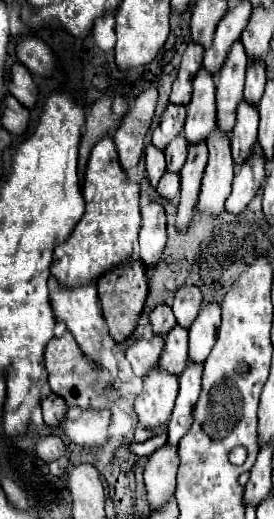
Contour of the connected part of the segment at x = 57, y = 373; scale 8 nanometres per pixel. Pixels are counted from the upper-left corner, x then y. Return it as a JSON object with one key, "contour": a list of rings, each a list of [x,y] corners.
{"contour":[[[64,332],[64,336],[60,338],[52,338],[46,346],[46,354],[44,354],[44,366],[48,370],[48,384],[52,388],[54,394],[62,396],[66,400],[66,404],[78,406],[82,410],[92,408],[92,410],[104,410],[110,408],[110,398],[106,396],[106,388],[98,386],[98,364],[92,362],[76,344],[74,336],[70,332]]]}

